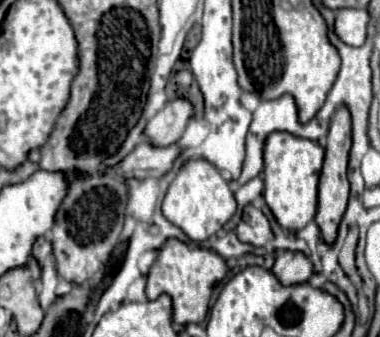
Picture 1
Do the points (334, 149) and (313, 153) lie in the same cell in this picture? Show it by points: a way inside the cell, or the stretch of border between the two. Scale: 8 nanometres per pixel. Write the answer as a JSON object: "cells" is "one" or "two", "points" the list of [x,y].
{"cells":"two","points":[[315,219],[318,204],[318,181],[324,158],[324,147],[322,142]]}

